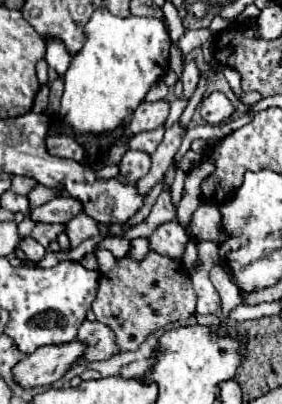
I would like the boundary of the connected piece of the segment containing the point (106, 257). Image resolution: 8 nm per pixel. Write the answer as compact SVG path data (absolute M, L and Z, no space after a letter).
M98 249L96 251L96 259L100 263L100 271L102 273L108 273L108 269L112 269L112 265L116 263L116 257L110 251L106 251L106 249Z

